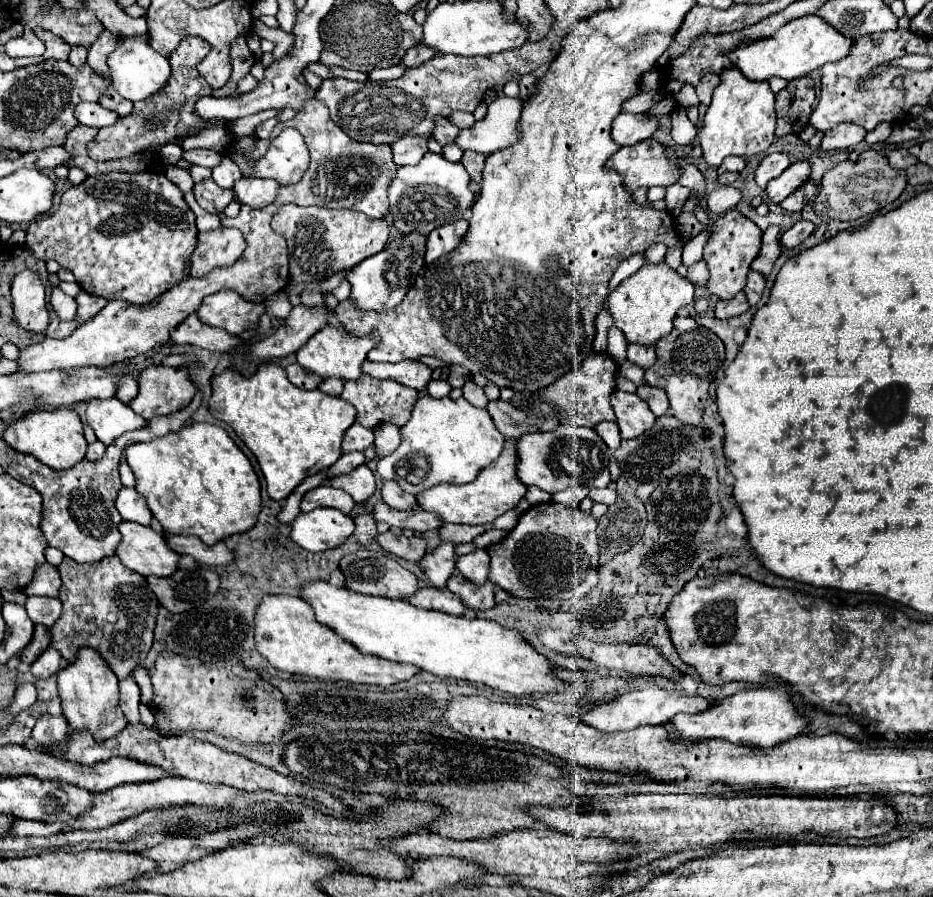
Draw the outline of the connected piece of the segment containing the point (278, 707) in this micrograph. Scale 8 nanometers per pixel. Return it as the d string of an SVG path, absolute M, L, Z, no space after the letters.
M164 651L154 663L152 687L154 697L148 707L156 717L154 727L164 735L178 735L188 729L204 729L222 737L238 739L242 743L272 743L284 733L284 729L292 725L292 719L288 713L284 713L280 691L262 681L258 673L232 661L202 663L194 657L182 657Z

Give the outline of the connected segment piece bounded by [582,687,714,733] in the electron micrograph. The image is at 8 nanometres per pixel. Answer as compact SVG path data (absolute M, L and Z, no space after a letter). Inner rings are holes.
M644 689L644 691L630 691L620 697L616 697L610 703L602 703L592 707L582 721L586 725L592 725L594 729L614 733L614 731L632 731L640 725L664 725L668 723L676 713L702 713L706 711L714 701L704 699L700 695L684 695L678 691L664 691L664 689Z

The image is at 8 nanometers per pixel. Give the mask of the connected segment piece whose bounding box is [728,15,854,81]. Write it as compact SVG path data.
M804 15L804 17L788 21L768 39L760 39L730 51L728 57L750 81L768 81L772 77L782 77L786 81L792 81L792 79L808 75L810 71L822 67L828 61L840 61L842 57L850 53L852 45L854 45L852 39L844 37L822 17Z

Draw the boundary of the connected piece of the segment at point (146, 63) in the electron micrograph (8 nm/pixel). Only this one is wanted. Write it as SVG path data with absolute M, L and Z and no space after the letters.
M122 39L120 45L108 57L112 87L128 101L146 101L154 93L162 91L170 79L170 63L166 57L156 53L148 43L138 43L132 39Z

